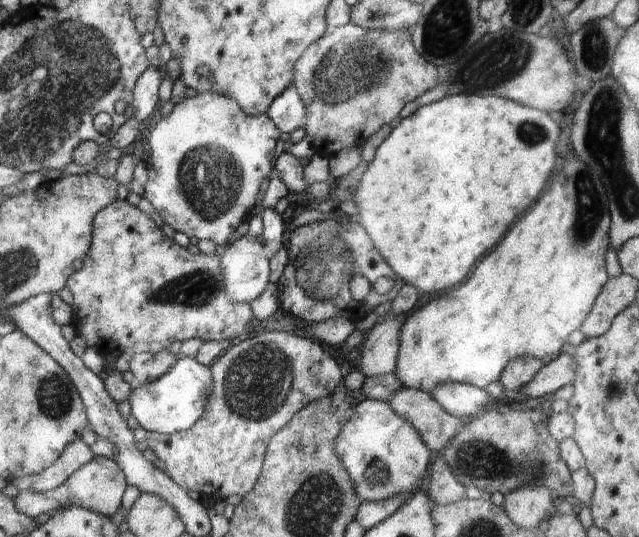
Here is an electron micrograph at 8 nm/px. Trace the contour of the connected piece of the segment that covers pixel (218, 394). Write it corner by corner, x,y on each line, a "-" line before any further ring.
285,330
264,331
229,348
211,366
213,386
201,418
189,430
166,435
147,433
145,442
136,442
140,451
150,448
165,464
165,474
182,489
196,490
204,498
225,500
231,494
245,496
261,474
267,440
279,432
301,408
332,395
342,387
341,368
333,355
311,336
298,336

